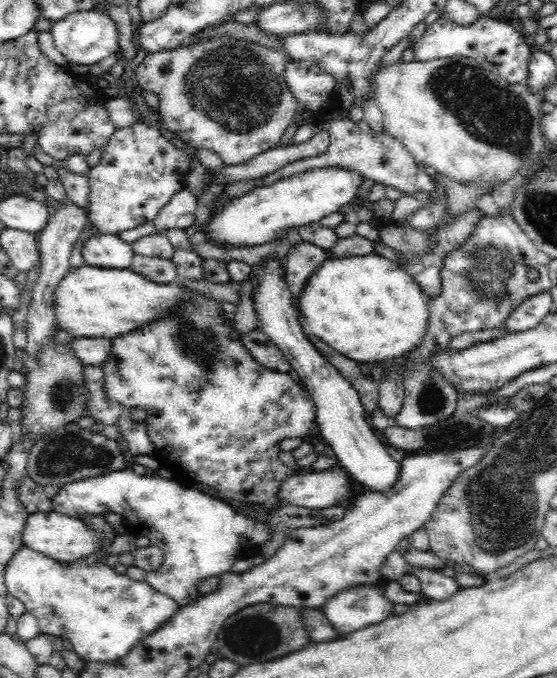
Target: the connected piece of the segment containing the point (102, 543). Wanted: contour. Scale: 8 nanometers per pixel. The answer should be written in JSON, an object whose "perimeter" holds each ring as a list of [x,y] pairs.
{"perimeter":[[[78,514],[76,518],[98,535],[94,552],[80,561],[62,563],[22,546],[4,568],[4,586],[8,595],[22,601],[25,612],[36,617],[41,634],[68,640],[82,661],[117,662],[140,638],[154,633],[180,606],[145,581],[116,573],[106,564],[112,541],[118,533],[104,515]]]}

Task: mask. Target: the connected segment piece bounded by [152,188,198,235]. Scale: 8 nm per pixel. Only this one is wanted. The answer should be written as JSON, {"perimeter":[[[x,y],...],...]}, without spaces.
{"perimeter":[[[189,188],[177,192],[152,220],[156,233],[165,235],[167,230],[185,229],[191,226],[195,220],[197,208],[196,197]]]}

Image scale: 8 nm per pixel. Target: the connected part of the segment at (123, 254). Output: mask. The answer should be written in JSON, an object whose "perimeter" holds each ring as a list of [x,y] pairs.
{"perimeter":[[[99,234],[83,242],[82,257],[86,265],[107,269],[129,269],[133,248],[115,234]]]}

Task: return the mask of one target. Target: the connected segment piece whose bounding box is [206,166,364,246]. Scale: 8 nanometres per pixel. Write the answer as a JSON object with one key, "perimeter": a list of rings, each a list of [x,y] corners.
{"perimeter":[[[316,167],[276,181],[272,186],[253,188],[216,210],[208,222],[208,241],[252,246],[272,242],[285,234],[287,228],[298,229],[339,211],[341,206],[352,201],[363,180],[356,171],[342,167]]]}

